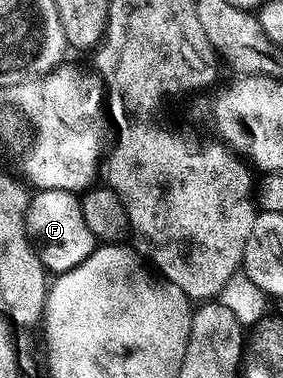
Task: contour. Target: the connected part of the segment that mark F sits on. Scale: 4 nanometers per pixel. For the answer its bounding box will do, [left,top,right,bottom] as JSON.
[26,190,96,276]

